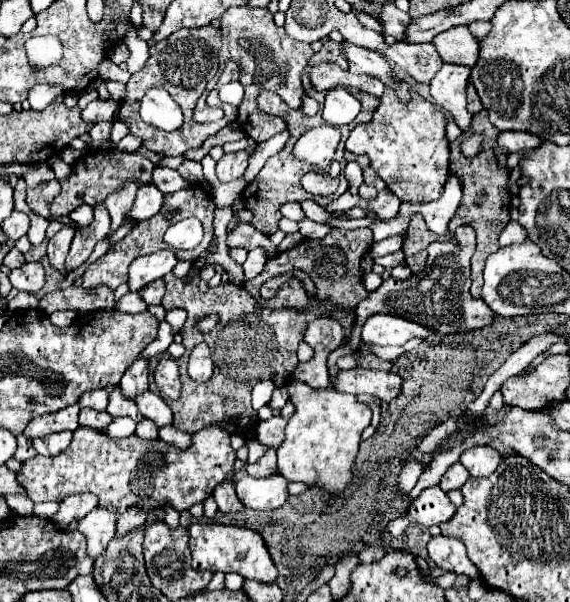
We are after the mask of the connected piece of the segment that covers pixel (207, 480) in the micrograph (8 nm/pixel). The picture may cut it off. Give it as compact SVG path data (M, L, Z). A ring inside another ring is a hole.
M218 425L194 433L192 441L190 449L180 451L160 439L144 441L132 435L122 441L110 441L106 433L78 427L66 451L56 457L36 455L24 461L16 479L34 503L60 503L68 495L90 491L100 497L100 507L114 507L118 515L130 505L156 513L164 501L172 503L176 511L186 511L196 503L204 503L220 483L234 479L236 461L236 453L230 447L230 433L218 429Z

